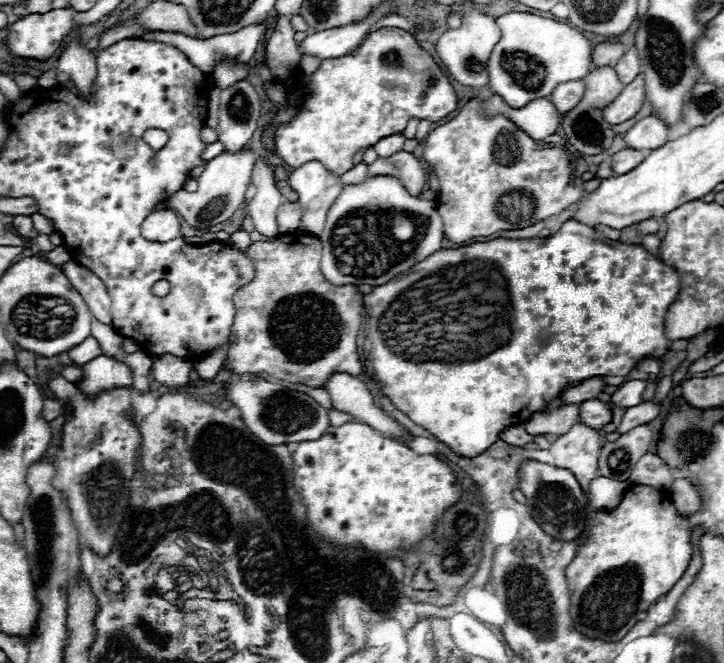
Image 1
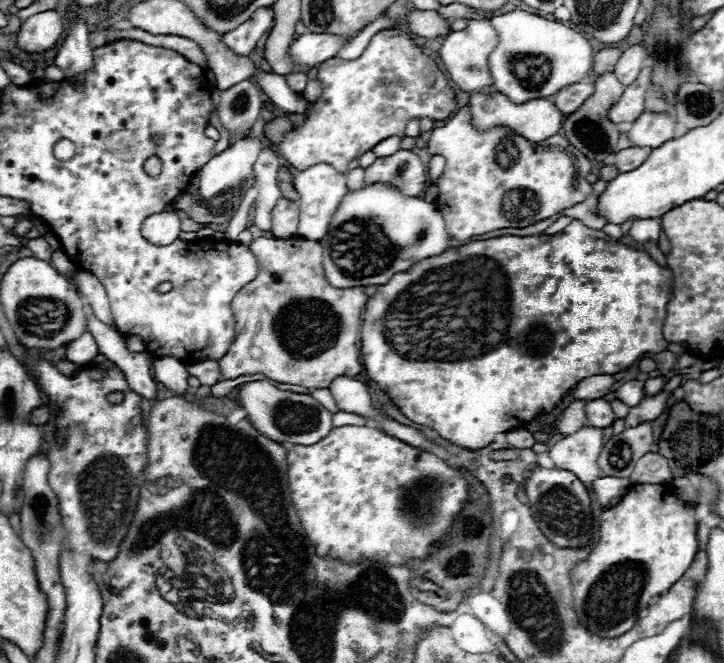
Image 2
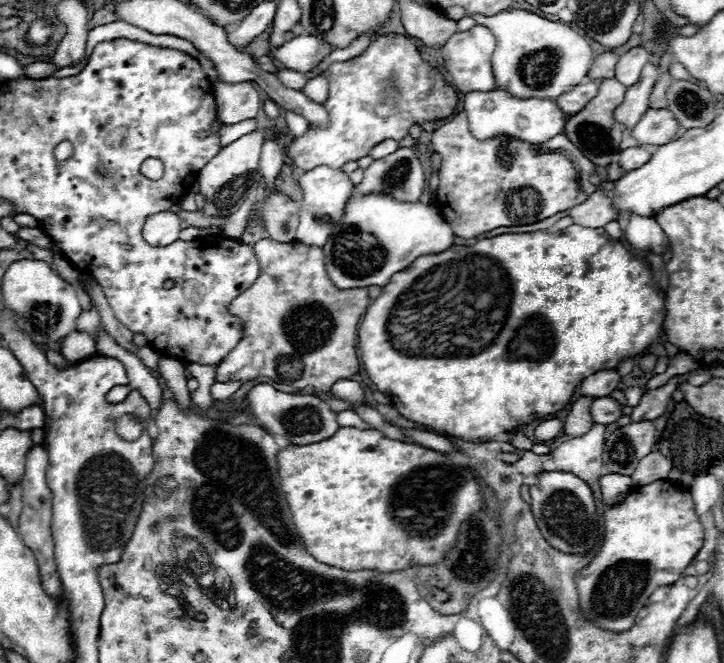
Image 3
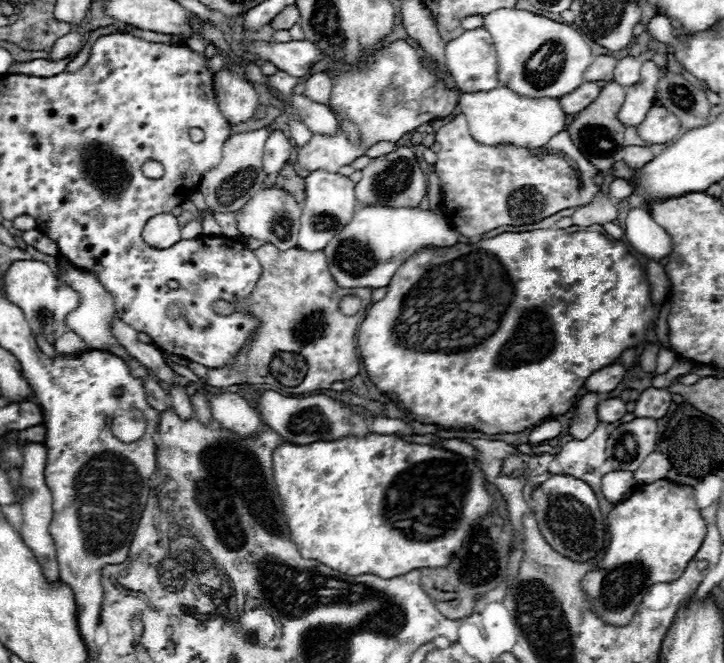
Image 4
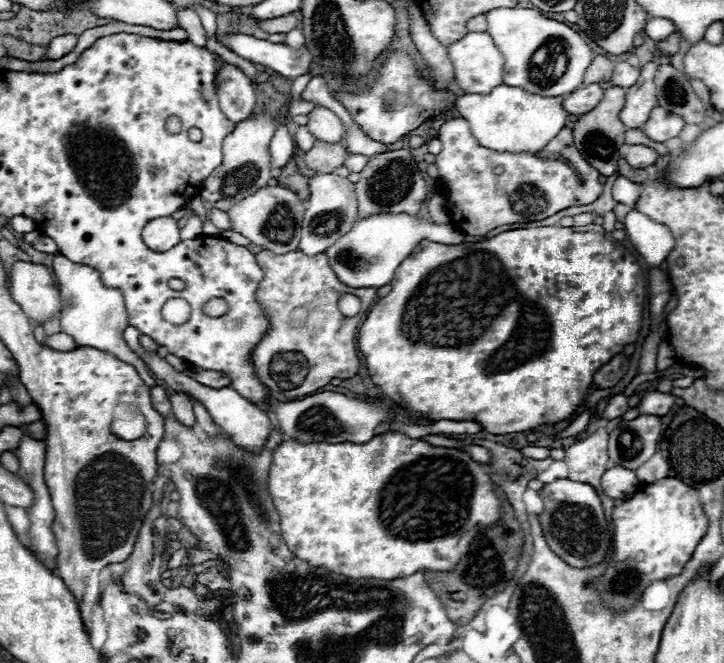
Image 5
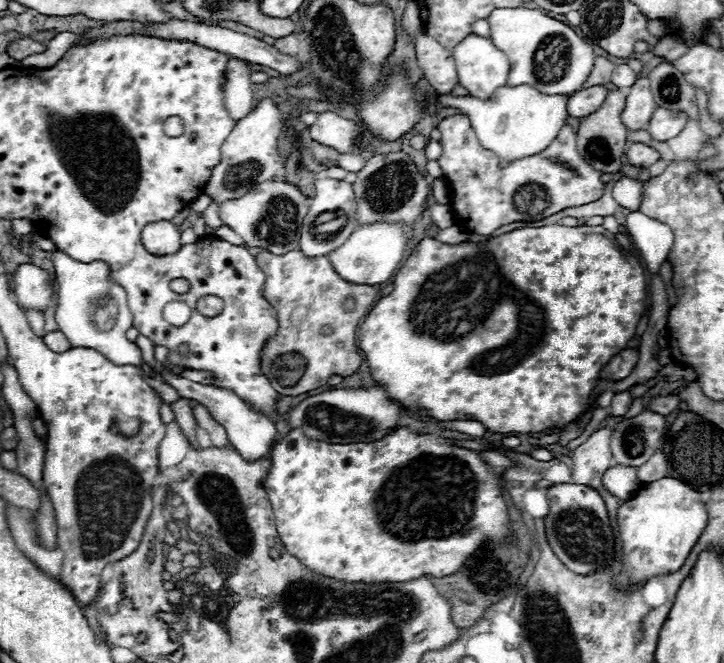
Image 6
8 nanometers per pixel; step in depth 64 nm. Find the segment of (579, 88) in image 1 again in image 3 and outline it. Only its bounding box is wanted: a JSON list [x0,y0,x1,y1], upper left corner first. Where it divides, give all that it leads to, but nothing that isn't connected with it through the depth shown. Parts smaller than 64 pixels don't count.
[556,82,598,114]

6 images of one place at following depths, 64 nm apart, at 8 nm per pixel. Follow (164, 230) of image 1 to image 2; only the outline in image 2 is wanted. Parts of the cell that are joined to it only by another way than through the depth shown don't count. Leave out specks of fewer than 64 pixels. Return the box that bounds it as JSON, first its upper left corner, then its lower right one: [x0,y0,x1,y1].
[142,212,180,246]

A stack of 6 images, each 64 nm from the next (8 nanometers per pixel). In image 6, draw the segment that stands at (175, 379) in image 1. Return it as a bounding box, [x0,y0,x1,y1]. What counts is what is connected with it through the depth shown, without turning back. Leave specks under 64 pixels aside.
[170,398,200,448]

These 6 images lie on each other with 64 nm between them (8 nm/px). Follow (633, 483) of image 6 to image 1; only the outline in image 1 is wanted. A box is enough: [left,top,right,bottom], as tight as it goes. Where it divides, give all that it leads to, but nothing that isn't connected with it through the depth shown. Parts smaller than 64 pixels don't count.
[590,478,630,510]

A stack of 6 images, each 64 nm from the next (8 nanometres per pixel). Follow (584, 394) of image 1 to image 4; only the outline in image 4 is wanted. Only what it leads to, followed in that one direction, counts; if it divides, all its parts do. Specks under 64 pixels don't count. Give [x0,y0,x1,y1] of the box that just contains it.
[586,360,626,392]

